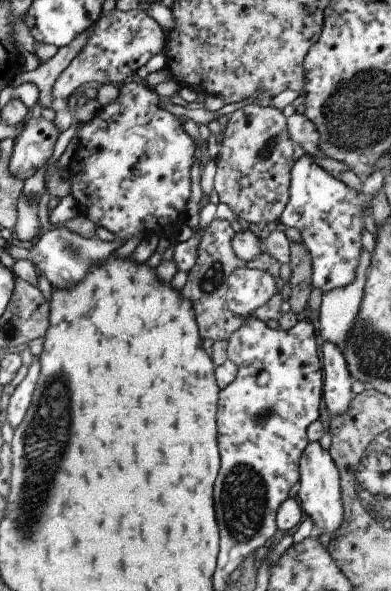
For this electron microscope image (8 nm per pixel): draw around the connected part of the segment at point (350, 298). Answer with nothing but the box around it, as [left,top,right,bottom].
[318,249,370,347]

